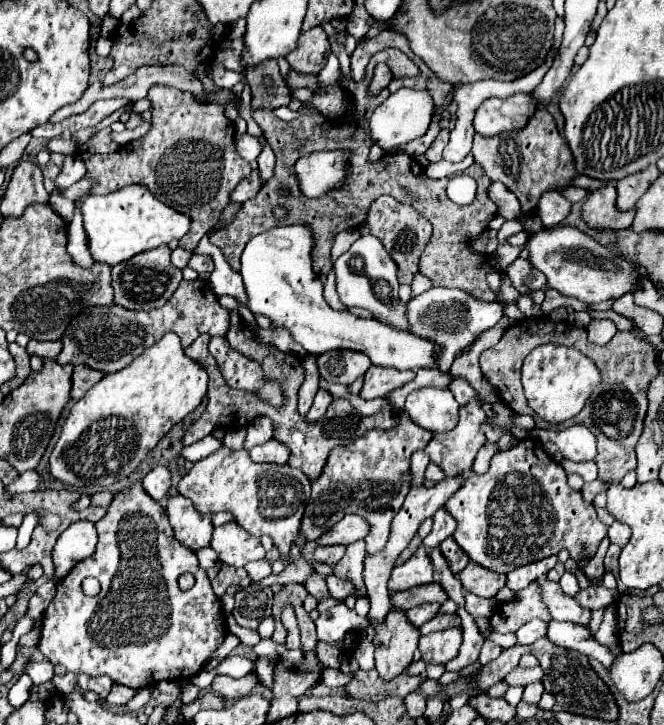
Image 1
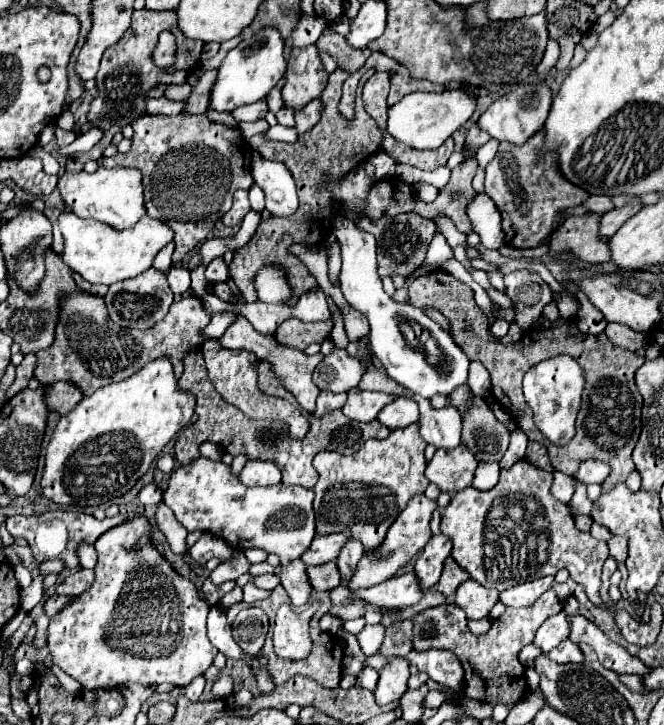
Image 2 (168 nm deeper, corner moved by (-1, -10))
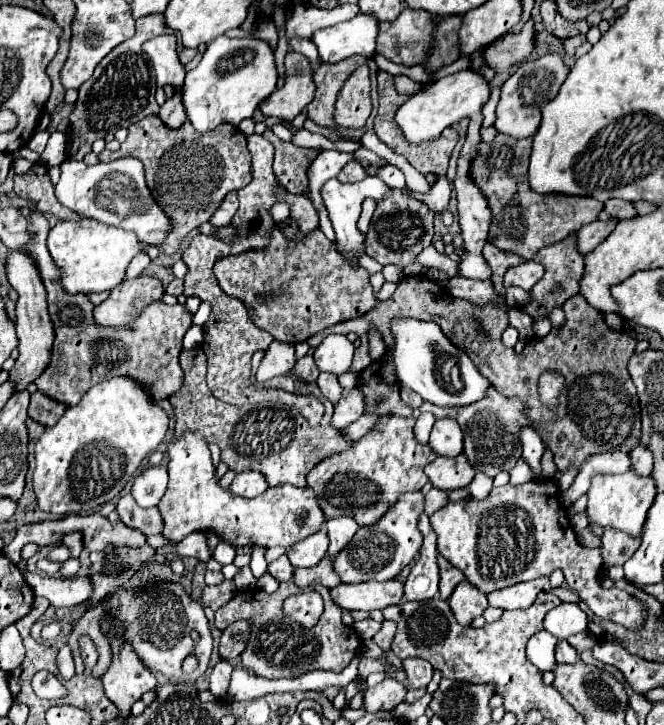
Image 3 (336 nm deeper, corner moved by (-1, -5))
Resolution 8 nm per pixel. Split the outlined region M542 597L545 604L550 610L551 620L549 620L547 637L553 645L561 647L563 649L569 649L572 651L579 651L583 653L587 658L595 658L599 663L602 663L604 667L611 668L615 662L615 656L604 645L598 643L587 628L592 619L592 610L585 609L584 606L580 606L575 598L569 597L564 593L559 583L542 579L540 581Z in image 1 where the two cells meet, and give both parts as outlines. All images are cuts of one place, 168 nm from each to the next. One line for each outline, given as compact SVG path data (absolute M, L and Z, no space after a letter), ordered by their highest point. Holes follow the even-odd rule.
M542 579L540 581L542 597L550 610L551 620L569 622L588 627L592 619L592 610L580 606L575 598L564 593L559 583Z
M549 620L547 637L553 645L579 651L587 658L595 658L604 667L611 668L615 662L615 656L607 647L598 643L588 630L582 625Z

